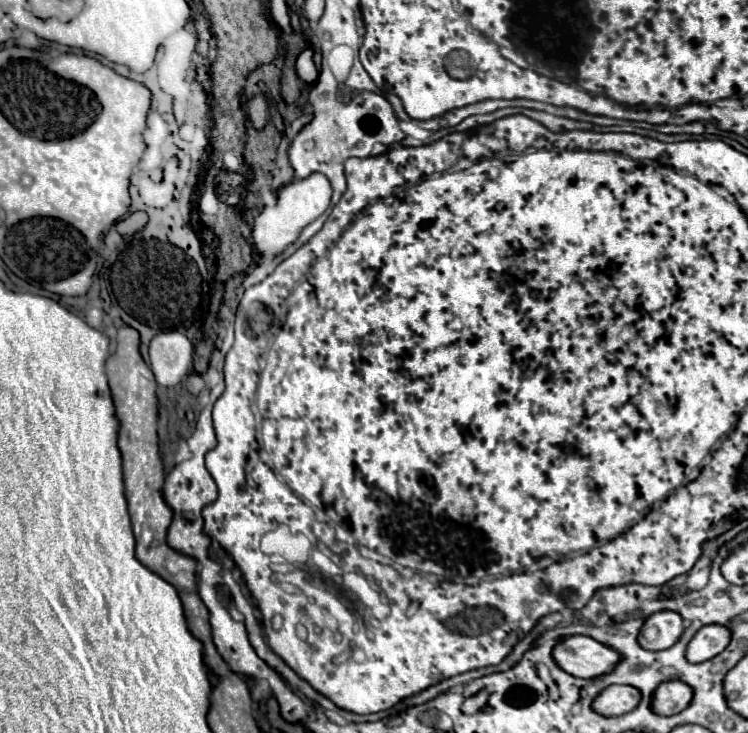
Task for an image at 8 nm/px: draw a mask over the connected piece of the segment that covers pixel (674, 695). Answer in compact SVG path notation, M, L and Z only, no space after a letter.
M667 681L657 687L653 695L653 711L659 715L675 715L689 707L693 701L693 689L683 681Z

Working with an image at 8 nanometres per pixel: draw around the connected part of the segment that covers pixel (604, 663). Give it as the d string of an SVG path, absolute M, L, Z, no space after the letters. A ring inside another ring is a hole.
M583 635L563 639L553 649L553 657L561 669L583 679L595 679L607 675L621 661L619 651Z

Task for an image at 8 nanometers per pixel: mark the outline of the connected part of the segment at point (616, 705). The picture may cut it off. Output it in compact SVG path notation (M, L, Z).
M611 685L597 695L593 709L605 717L615 717L633 711L641 701L641 691L631 685Z

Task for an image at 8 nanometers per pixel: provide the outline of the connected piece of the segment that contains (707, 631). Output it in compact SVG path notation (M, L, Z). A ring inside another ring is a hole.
M705 625L689 643L687 659L691 663L703 663L719 655L731 641L731 631L725 625Z

